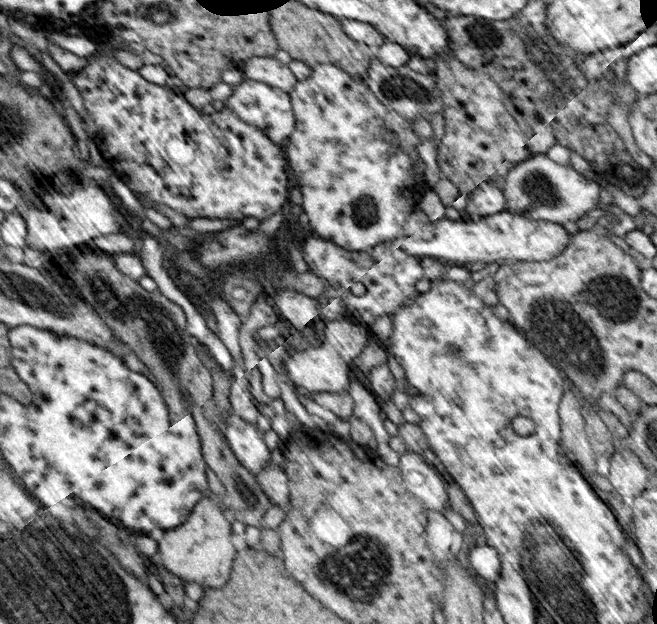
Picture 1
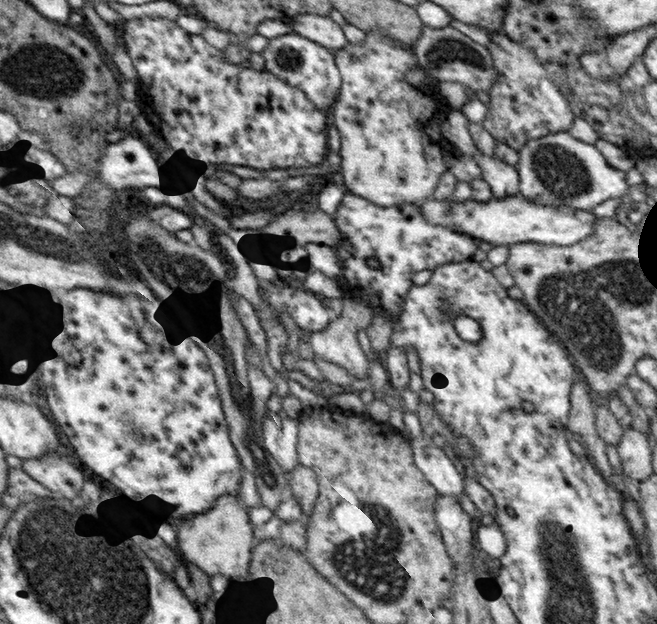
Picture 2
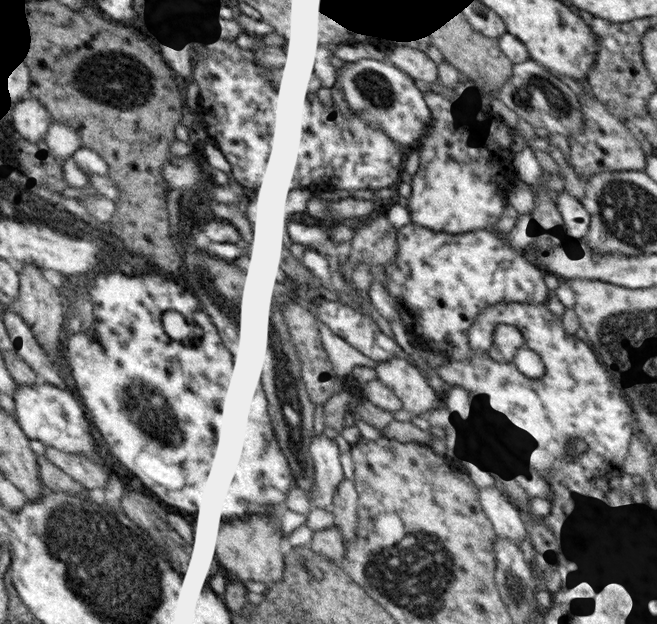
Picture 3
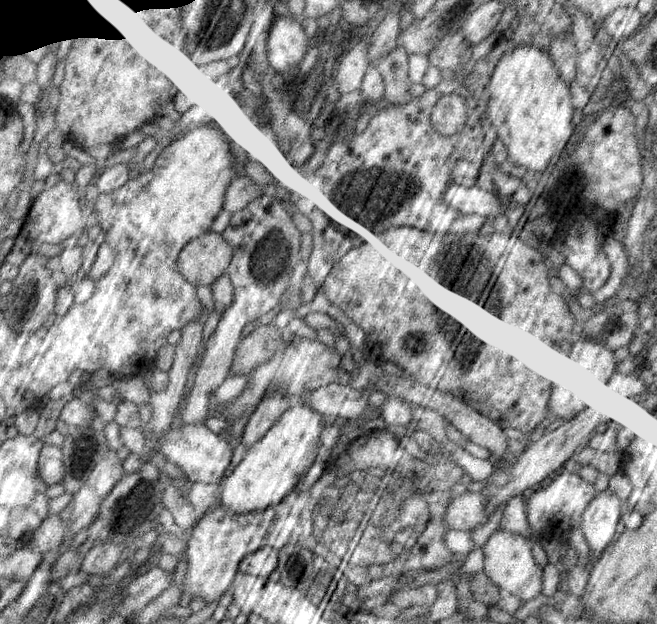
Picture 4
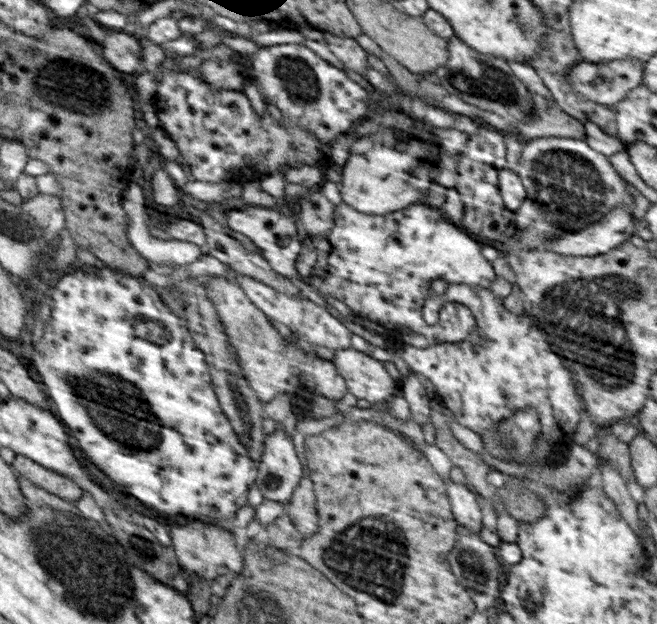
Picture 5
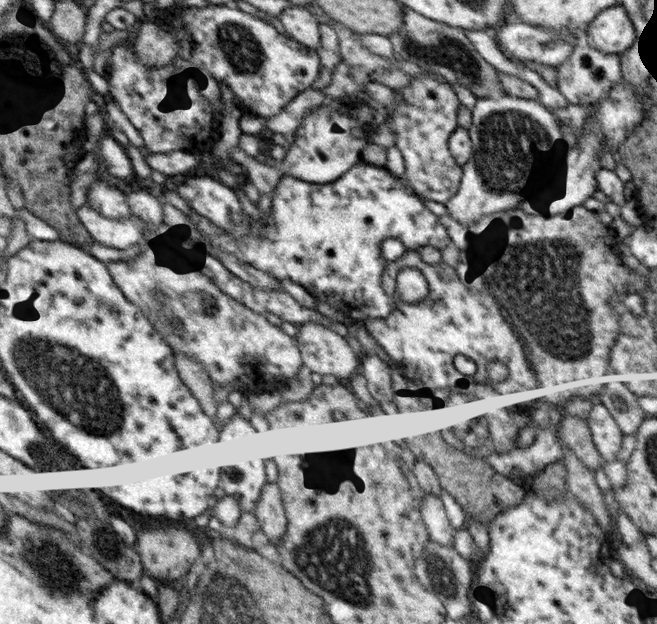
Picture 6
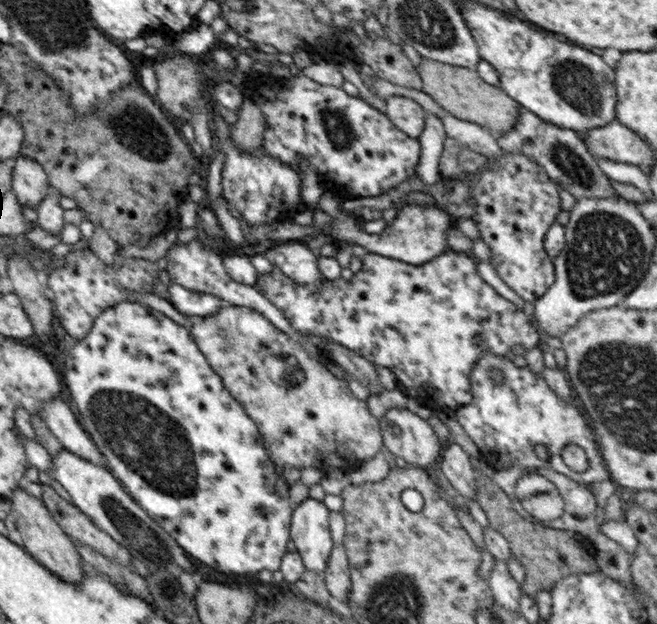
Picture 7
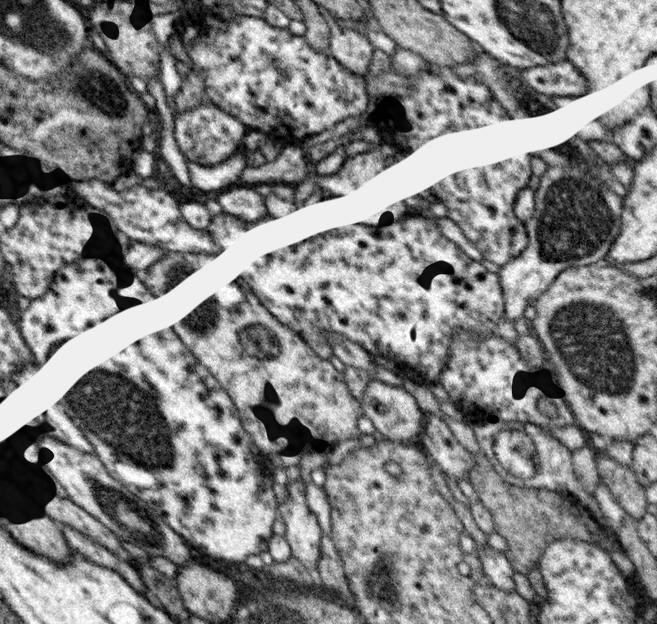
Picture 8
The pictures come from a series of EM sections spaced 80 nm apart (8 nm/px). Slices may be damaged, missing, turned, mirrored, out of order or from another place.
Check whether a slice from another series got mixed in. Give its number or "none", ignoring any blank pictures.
4

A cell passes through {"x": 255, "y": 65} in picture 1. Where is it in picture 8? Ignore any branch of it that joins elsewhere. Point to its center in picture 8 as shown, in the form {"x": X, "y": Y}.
{"x": 351, "y": 48}

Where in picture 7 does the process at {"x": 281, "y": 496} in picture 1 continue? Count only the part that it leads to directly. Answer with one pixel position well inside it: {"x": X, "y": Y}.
{"x": 337, "y": 576}

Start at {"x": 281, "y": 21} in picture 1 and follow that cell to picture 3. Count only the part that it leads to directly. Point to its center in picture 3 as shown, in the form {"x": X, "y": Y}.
{"x": 481, "y": 59}

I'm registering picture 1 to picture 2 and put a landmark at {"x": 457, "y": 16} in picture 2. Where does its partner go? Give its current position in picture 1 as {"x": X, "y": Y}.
{"x": 412, "y": 56}

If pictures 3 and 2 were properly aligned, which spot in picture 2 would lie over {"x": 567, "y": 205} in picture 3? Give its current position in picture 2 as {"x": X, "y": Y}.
{"x": 495, "y": 169}

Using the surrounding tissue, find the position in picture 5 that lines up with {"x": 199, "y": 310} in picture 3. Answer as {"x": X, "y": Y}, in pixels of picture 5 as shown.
{"x": 165, "y": 309}

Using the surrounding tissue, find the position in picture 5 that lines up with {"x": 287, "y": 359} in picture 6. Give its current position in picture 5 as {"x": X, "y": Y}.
{"x": 331, "y": 387}

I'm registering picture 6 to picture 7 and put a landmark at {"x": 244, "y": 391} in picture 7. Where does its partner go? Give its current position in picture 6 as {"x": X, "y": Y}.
{"x": 164, "y": 326}

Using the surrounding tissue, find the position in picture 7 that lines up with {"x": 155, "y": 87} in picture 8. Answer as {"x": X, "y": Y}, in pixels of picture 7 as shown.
{"x": 208, "y": 139}

